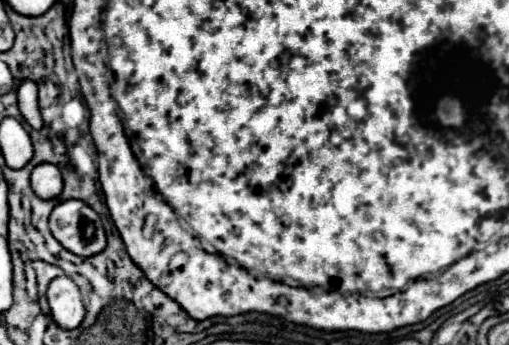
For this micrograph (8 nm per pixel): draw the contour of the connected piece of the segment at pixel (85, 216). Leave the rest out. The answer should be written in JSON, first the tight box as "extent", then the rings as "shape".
{"extent":[49,200,105,256],"shape":[[[81,200],[59,202],[49,216],[51,234],[77,256],[95,256],[105,248],[99,214]]]}

